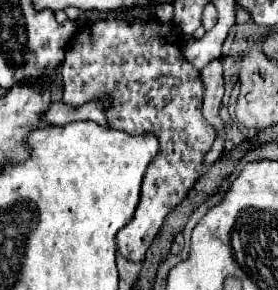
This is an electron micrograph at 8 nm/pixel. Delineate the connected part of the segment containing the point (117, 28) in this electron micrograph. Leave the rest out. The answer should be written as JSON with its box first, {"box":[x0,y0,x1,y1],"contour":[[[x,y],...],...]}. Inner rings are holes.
{"box":[63,18,215,262],"contour":[[[107,18],[95,22],[89,30],[83,30],[75,34],[67,46],[65,62],[63,62],[63,102],[71,106],[85,104],[93,98],[105,98],[111,96],[111,106],[107,108],[107,120],[109,126],[115,130],[123,130],[127,134],[143,134],[153,132],[161,146],[159,154],[151,162],[151,166],[145,172],[143,186],[141,186],[141,200],[135,210],[133,220],[119,230],[117,234],[117,250],[121,256],[125,256],[131,262],[143,262],[145,252],[149,250],[153,238],[157,236],[165,216],[185,198],[185,194],[191,190],[195,180],[203,174],[203,156],[215,142],[215,128],[203,118],[201,106],[203,106],[203,80],[199,72],[187,64],[187,60],[181,54],[183,36],[175,32],[173,24],[163,24],[159,20],[151,22],[127,22],[119,18]]]}

